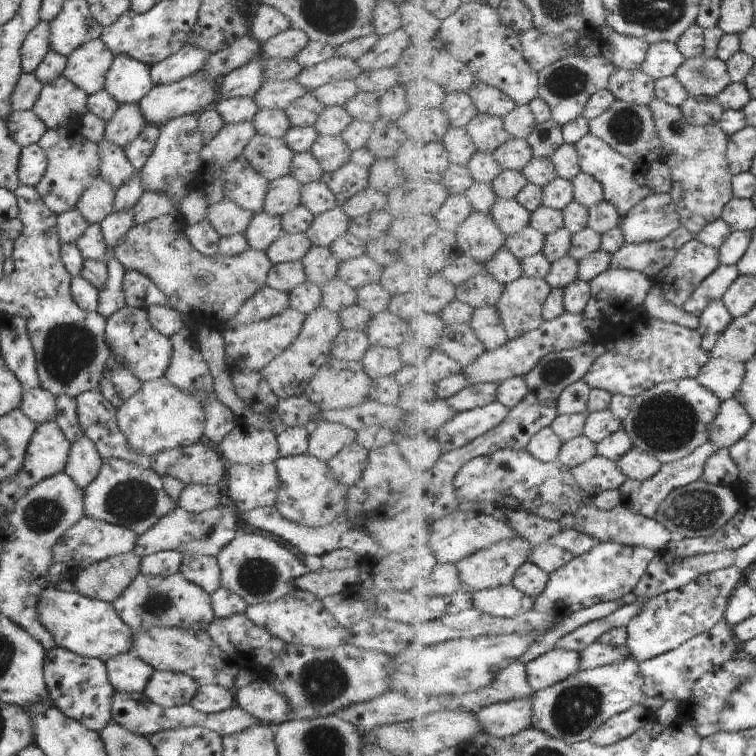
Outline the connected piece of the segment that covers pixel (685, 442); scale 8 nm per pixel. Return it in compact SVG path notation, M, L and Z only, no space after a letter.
M697 378L665 382L634 398L632 412L622 429L632 436L640 452L654 454L663 464L670 464L694 454L710 441L712 424L722 406L723 400Z

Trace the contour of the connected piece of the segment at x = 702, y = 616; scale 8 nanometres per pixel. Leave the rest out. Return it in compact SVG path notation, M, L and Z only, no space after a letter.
M736 565L699 576L692 584L654 597L628 626L628 648L638 662L658 658L695 636L706 634L725 619L730 598L747 577L746 571Z

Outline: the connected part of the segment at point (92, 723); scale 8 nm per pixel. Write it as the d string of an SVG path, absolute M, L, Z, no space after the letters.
M62 647L44 650L44 656L44 680L53 704L68 718L74 718L76 722L98 733L112 719L112 696L116 694L115 688L108 680L105 661L100 658L80 656Z

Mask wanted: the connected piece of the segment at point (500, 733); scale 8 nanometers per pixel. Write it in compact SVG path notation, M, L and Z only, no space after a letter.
M522 698L487 706L477 714L484 733L494 738L510 738L533 726L533 698Z

